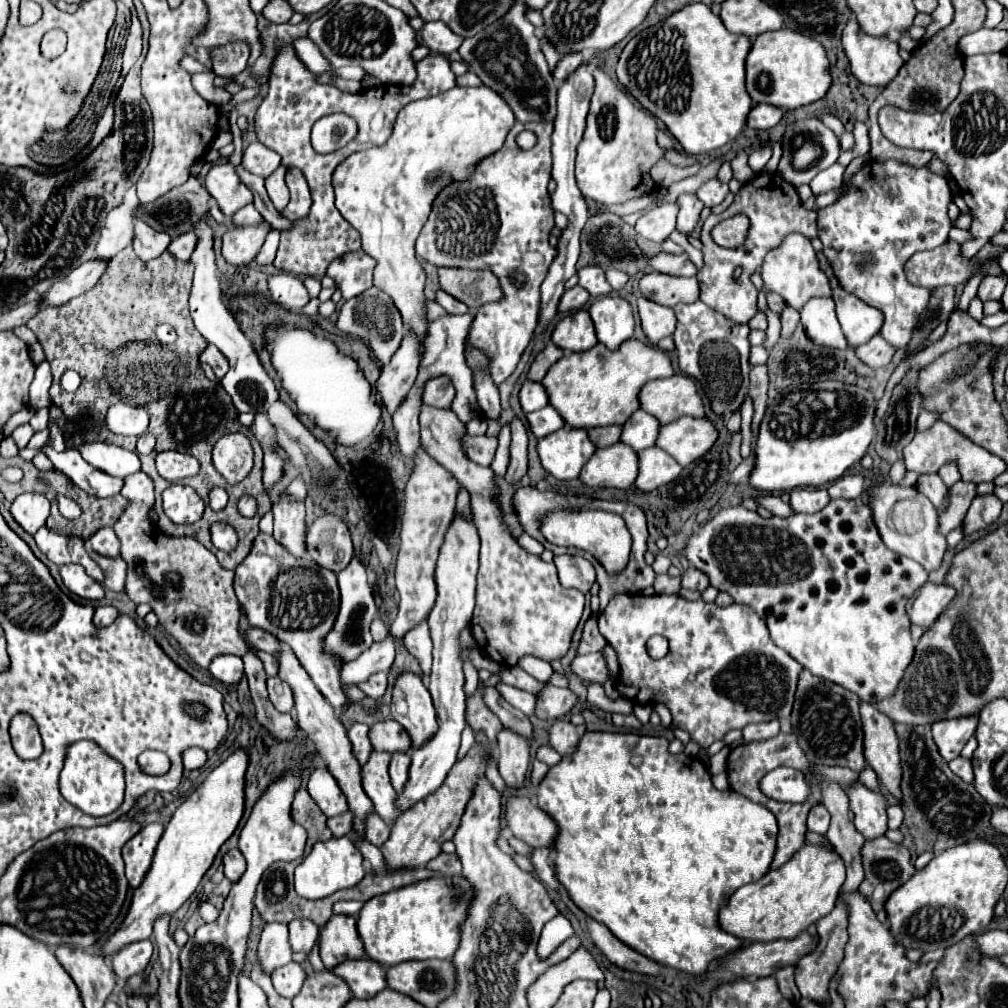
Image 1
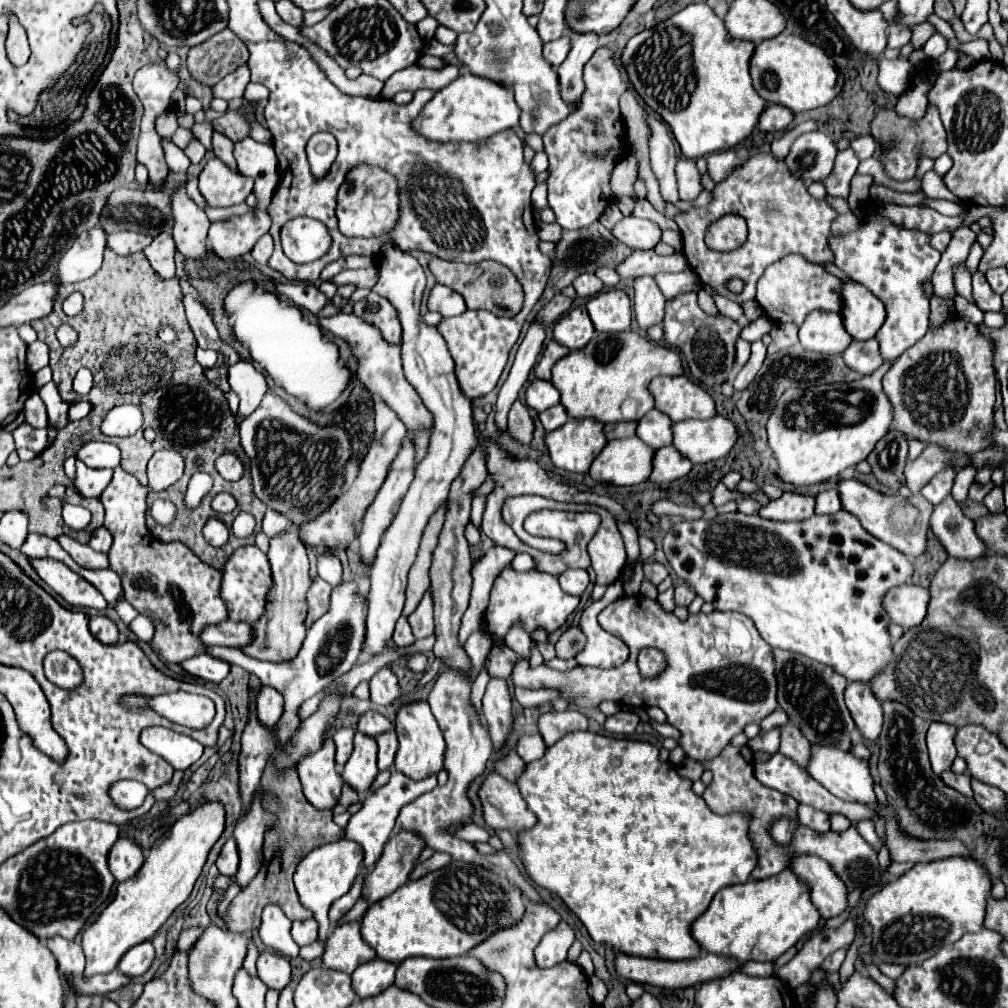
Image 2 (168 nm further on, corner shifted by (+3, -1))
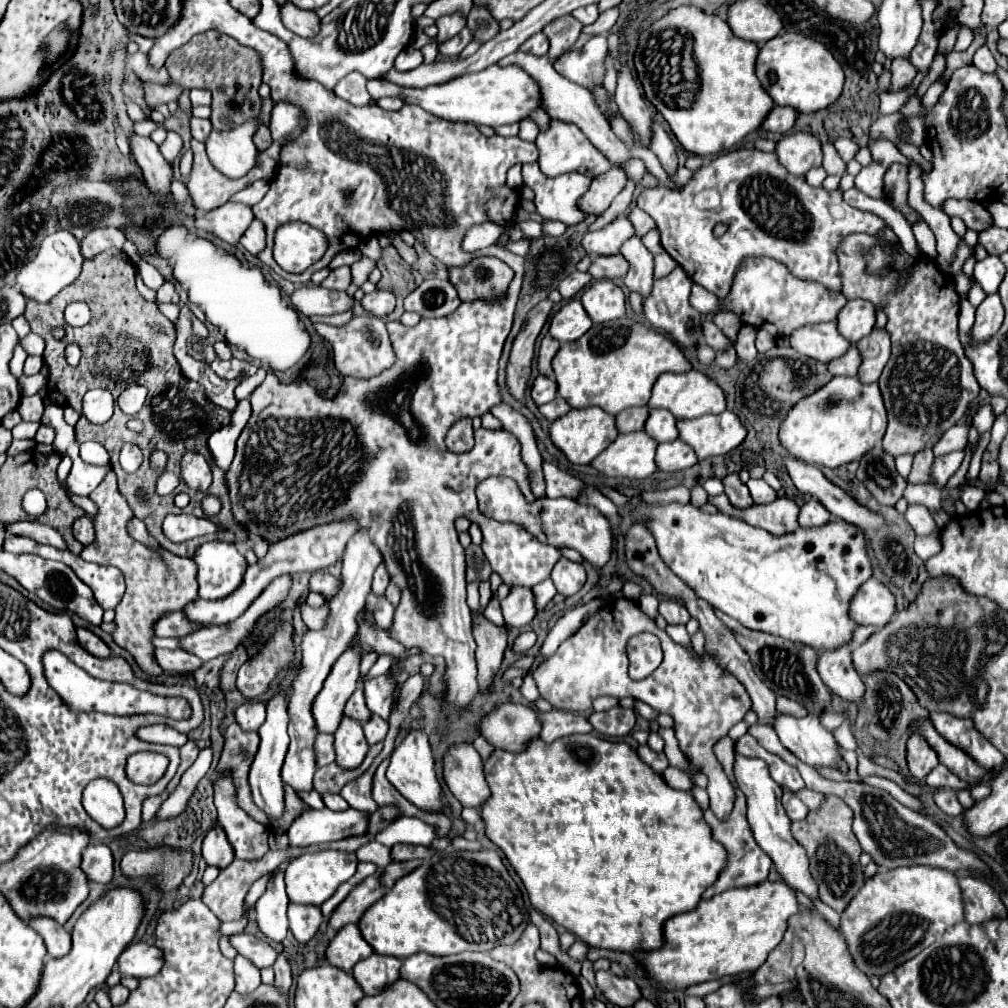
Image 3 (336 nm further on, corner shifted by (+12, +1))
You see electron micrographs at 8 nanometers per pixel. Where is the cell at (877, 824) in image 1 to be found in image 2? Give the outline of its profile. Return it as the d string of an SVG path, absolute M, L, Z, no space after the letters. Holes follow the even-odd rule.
M811 744L811 758L807 764L807 772L823 784L831 794L839 796L841 800L855 800L867 806L875 804L875 792L873 792L873 778L867 768L867 760L857 758L851 752L845 752L841 748L835 748L831 744Z

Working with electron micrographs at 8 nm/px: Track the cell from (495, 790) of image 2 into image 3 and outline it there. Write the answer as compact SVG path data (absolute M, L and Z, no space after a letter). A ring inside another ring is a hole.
M470 744L452 746L444 758L444 780L464 808L478 808L490 798L484 762Z

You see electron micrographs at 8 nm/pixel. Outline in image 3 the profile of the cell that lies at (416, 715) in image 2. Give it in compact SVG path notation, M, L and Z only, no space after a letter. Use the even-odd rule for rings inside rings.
M424 730L418 732L408 732L394 748L390 756L390 766L386 772L388 780L400 790L404 798L408 798L412 804L416 804L422 810L442 810L444 802L440 798L440 784L436 780L434 772L434 758L432 758L432 748L428 742L428 734Z

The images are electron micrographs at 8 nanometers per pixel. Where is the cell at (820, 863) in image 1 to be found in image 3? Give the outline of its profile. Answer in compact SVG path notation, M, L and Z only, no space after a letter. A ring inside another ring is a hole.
M764 880L758 886L714 894L714 898L702 900L694 910L676 914L664 924L664 946L652 954L644 952L644 970L666 990L756 970L780 944L790 916L798 912L798 898L784 882Z

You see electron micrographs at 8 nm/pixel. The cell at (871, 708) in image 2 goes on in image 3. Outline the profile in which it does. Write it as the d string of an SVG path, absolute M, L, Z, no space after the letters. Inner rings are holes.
M850 646L826 650L818 656L818 674L832 694L858 704L864 698L864 682L852 666Z

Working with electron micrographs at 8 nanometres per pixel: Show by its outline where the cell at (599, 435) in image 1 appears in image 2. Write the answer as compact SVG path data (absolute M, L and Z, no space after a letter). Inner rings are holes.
M619 422L619 424L605 424L605 434L609 440L613 438L627 438L627 436L635 436L637 430L637 422Z

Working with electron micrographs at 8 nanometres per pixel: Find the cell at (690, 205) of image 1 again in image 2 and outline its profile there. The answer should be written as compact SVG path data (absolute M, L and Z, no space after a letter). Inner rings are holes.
M647 110L647 128L649 128L649 150L651 150L651 166L653 172L659 180L661 186L661 196L667 202L675 202L679 200L677 194L677 176L675 176L675 146L673 140L667 132L667 126L651 112Z

